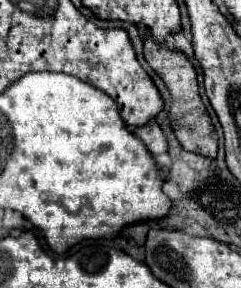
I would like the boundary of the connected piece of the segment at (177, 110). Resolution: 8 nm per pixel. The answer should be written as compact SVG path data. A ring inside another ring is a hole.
M144 39L144 59L160 75L160 79L166 83L166 87L170 91L170 97L174 101L170 105L170 121L172 121L172 129L174 129L180 145L188 151L214 157L214 153L218 149L218 135L214 133L212 119L206 113L206 107L198 95L196 71L190 65L190 61L186 59L186 55L182 51L172 51L172 49L164 47L162 43L156 43L154 39Z

